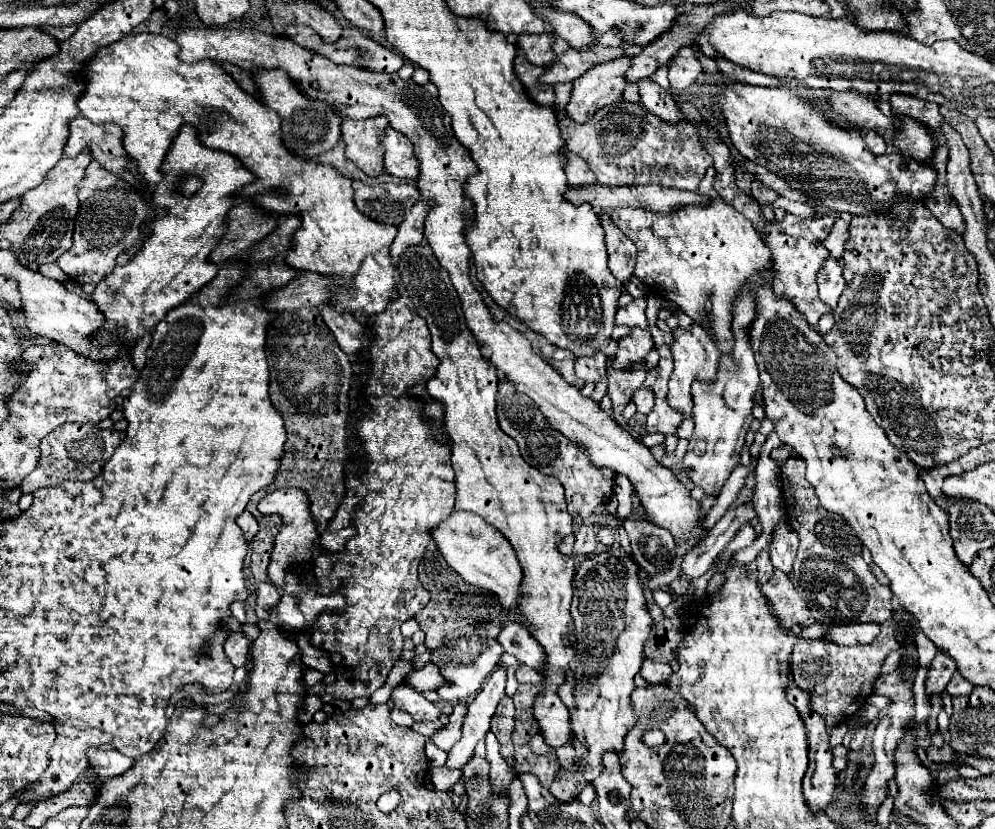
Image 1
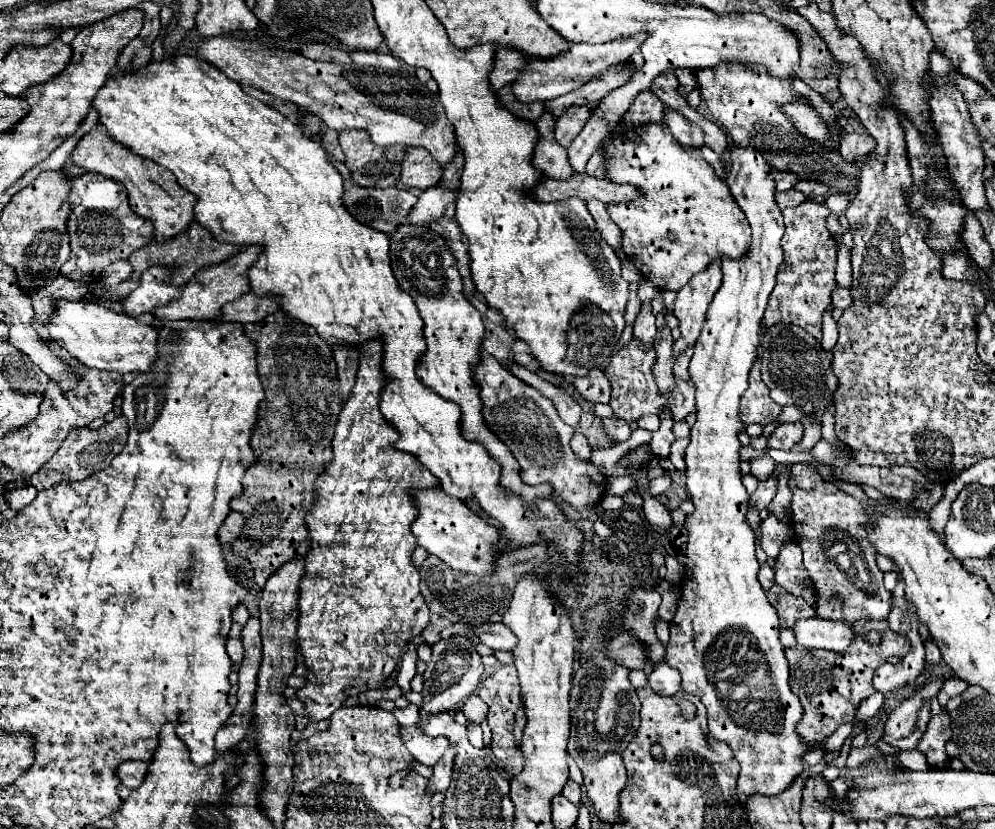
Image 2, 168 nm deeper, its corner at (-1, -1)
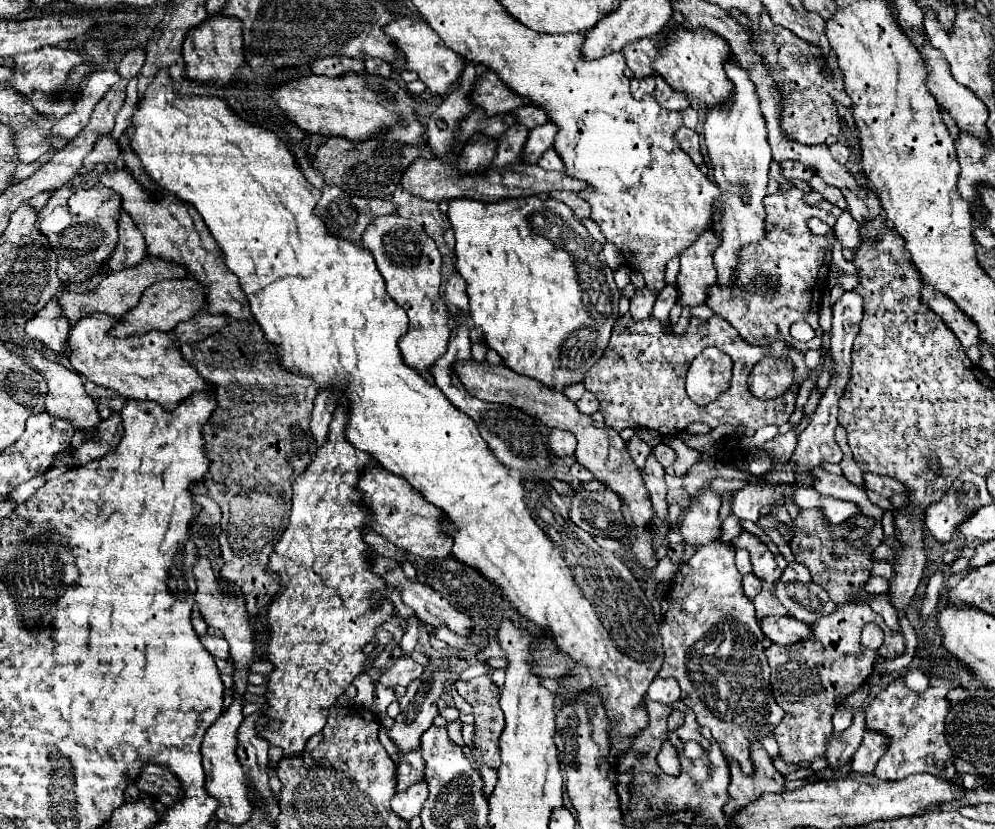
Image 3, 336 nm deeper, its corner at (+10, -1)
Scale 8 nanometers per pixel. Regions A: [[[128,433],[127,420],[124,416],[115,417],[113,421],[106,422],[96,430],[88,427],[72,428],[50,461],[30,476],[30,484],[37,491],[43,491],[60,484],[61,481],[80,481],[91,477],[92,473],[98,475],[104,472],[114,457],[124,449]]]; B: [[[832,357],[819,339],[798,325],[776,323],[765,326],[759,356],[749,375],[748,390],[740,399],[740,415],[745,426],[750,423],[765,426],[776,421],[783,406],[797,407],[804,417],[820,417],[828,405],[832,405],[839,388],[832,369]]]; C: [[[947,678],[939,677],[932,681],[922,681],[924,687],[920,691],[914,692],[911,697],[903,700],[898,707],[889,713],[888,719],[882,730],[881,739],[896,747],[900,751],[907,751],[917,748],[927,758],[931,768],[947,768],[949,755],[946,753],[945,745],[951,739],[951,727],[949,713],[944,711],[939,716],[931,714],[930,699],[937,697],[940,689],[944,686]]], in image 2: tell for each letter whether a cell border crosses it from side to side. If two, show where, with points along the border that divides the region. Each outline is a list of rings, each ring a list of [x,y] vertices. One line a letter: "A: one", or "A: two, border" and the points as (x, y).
A: one
B: two, border (759, 357), (760, 377), (768, 387), (768, 395), (782, 406)
C: two, border (932, 715), (919, 739), (917, 747)

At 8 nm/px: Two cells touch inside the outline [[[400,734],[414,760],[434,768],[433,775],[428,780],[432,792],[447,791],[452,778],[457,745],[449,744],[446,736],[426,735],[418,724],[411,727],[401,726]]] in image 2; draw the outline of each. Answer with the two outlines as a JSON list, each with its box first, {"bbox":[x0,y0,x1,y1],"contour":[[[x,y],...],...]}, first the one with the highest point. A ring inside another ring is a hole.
[{"bbox":[400,724,449,767],"contour":[[[418,724],[411,727],[400,727],[400,734],[408,751],[415,761],[429,767],[435,767],[449,747],[449,740],[446,736],[432,737],[426,735]]]},{"bbox":[428,744,457,793],"contour":[[[449,744],[442,758],[433,767],[433,775],[428,780],[428,786],[433,793],[447,791],[450,786],[456,753],[457,745]]]}]

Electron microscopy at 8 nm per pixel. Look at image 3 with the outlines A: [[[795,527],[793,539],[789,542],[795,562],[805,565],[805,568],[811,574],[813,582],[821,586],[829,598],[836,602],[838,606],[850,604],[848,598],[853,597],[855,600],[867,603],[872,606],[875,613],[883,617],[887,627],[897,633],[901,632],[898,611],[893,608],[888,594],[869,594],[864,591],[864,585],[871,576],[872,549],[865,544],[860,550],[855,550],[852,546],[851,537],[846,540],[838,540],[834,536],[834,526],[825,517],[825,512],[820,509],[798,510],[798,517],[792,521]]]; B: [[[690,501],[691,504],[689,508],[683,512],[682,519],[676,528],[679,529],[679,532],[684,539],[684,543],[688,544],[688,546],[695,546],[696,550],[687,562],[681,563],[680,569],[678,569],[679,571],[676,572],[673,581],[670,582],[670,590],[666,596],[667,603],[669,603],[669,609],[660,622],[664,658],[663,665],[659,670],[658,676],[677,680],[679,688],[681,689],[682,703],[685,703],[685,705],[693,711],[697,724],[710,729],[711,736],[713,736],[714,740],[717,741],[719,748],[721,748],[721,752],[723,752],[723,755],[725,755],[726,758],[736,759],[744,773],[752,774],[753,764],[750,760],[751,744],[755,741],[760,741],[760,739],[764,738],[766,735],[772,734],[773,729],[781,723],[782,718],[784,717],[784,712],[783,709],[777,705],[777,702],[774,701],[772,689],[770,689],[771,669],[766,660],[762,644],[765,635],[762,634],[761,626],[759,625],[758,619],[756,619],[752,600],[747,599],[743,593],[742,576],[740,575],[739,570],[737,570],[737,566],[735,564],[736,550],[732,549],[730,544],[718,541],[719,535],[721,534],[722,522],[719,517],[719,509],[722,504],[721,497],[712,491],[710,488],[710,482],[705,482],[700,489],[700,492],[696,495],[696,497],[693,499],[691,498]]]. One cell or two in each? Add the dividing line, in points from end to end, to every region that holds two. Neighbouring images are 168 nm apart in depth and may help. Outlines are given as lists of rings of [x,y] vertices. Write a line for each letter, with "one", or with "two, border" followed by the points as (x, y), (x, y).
A: one
B: one

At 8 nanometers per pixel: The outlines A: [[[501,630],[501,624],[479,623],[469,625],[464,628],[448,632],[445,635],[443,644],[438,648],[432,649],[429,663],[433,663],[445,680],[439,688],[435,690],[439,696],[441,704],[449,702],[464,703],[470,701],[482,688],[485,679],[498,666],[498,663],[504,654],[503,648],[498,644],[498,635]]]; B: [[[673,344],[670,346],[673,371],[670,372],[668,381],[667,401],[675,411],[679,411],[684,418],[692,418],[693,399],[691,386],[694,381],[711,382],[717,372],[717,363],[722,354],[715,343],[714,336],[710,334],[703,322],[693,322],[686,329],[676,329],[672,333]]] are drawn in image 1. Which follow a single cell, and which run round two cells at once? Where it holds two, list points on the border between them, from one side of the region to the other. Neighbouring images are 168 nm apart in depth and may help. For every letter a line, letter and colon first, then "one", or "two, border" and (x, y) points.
A: one
B: one

